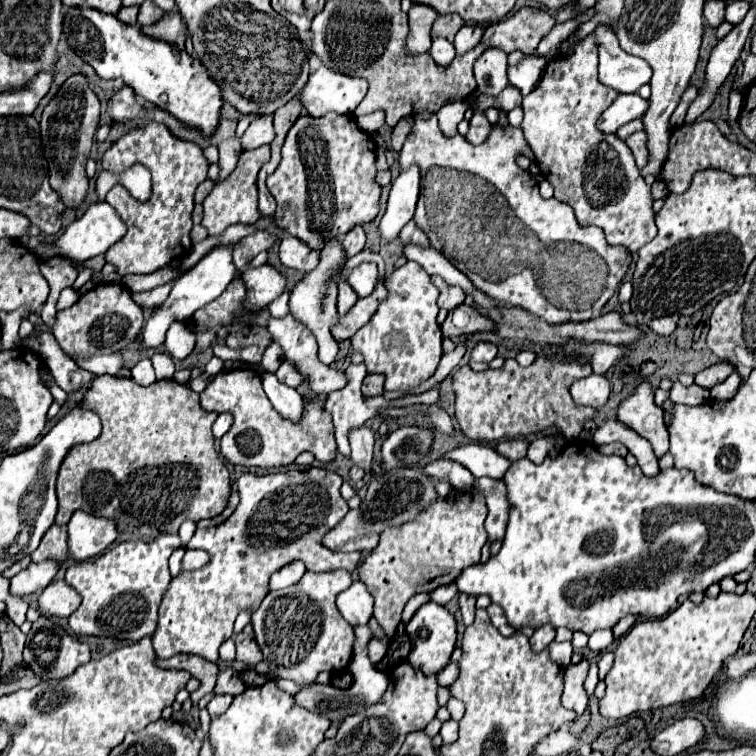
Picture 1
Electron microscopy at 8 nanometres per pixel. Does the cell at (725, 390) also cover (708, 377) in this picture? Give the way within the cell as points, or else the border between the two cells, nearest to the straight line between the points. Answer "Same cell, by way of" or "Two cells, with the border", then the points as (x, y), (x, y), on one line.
Two cells, with the border (710, 389), (712, 389), (716, 384), (724, 382), (724, 380), (726, 380), (726, 378), (728, 378), (735, 371)

